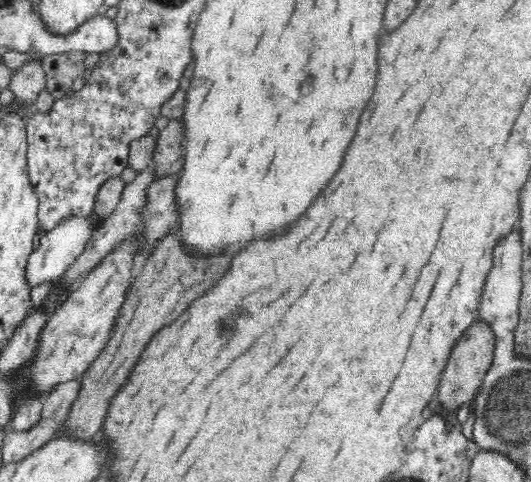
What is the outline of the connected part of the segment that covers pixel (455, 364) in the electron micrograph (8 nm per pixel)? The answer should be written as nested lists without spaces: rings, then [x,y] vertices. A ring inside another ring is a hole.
[[[475,319],[468,329],[461,334],[459,341],[453,347],[449,363],[445,367],[445,375],[441,377],[441,383],[439,383],[441,391],[437,397],[445,405],[443,413],[449,411],[449,413],[456,414],[460,409],[457,405],[473,401],[477,390],[483,383],[485,373],[489,371],[489,365],[493,359],[493,347],[493,330],[489,329],[485,322],[478,321],[478,319]]]

